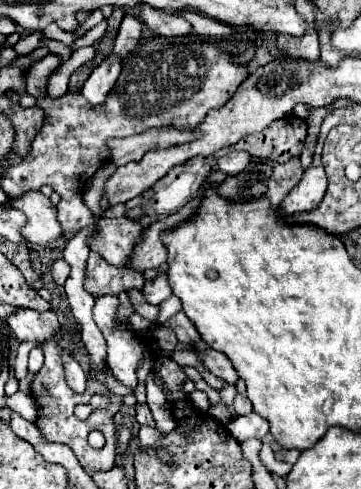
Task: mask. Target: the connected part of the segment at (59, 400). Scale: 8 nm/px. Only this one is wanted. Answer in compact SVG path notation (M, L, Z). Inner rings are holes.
M49 341L43 345L43 353L45 353L45 363L41 367L41 371L35 375L35 381L33 381L33 399L39 407L39 417L37 417L37 425L39 429L43 431L43 437L47 441L55 441L55 443L63 443L63 445L69 445L75 453L75 457L79 459L79 463L83 465L83 469L87 473L93 473L93 471L107 471L115 465L115 423L113 423L113 415L119 411L121 407L121 397L113 395L109 389L105 389L99 381L95 381L95 377L89 379L89 385L87 385L87 391L85 395L77 395L73 393L67 383L65 383L65 377L63 377L63 365L61 365L61 359L59 359L59 345L55 341ZM95 393L101 393L101 395L107 395L111 399L109 407L105 409L97 409L89 415L89 419L81 421L73 415L73 407L77 403L81 403L81 397L83 401L89 401ZM91 431L101 431L107 439L105 447L103 449L93 449L87 445L87 435Z

